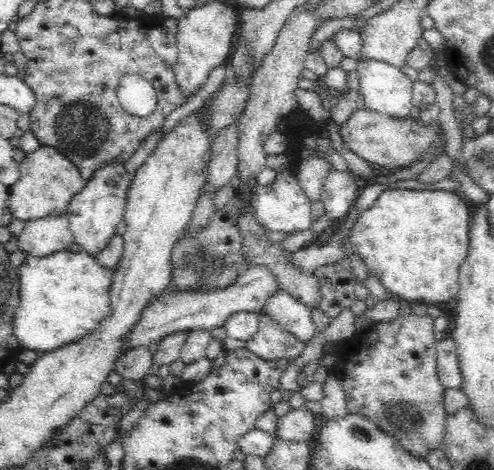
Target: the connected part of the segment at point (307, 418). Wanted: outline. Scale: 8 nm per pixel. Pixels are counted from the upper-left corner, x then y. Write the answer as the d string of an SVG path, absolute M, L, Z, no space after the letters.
M302 406L299 409L292 409L279 420L279 438L282 440L302 440L314 439L318 433L316 416L312 410Z

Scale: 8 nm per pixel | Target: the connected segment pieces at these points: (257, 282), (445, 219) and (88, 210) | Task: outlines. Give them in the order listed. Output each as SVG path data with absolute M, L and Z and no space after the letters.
M256 264L248 267L227 289L213 290L212 292L202 293L172 293L168 296L158 296L142 313L142 318L134 326L129 334L127 346L136 346L138 344L149 345L151 342L159 342L164 336L172 333L182 333L192 330L210 330L212 327L223 326L226 319L237 312L247 312L260 315L263 308L270 298L274 297L278 291L284 291L278 282L277 274L274 274L269 266Z
M389 188L381 192L370 208L360 212L350 232L342 230L342 222L337 222L335 232L326 242L312 244L310 241L306 248L289 254L284 265L292 271L314 275L323 266L334 266L340 261L350 261L350 256L356 256L367 272L380 280L384 289L400 302L420 302L428 307L439 307L457 297L459 268L469 252L469 220L469 202L451 191Z
M106 165L98 169L86 186L74 195L66 213L69 216L73 242L80 246L80 254L86 254L96 261L106 251L108 241L115 235L116 226L122 222L126 192L130 188L132 177L123 165Z

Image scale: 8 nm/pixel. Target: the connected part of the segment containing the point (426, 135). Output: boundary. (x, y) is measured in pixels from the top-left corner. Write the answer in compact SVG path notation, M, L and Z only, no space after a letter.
M360 109L354 112L344 124L334 124L334 127L336 127L336 133L338 133L342 145L348 151L352 151L358 157L367 160L373 167L394 170L412 162L430 144L435 126L424 128L421 125L416 117L407 120L393 120L384 114Z

